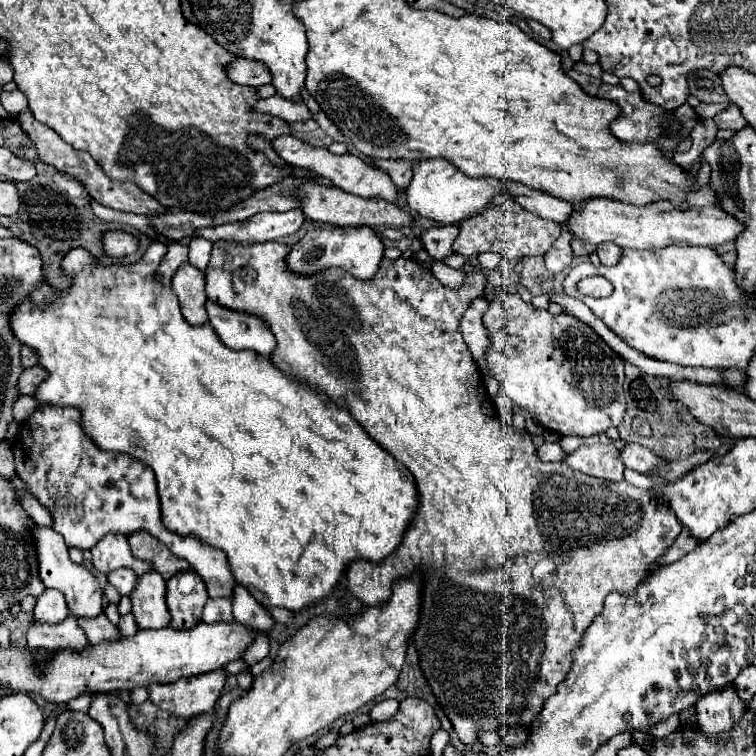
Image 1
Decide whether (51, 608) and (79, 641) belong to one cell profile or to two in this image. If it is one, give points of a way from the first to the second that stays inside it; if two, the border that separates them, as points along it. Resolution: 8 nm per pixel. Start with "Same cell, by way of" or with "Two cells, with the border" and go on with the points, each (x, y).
Two cells, with the border (34, 620), (44, 622), (45, 624), (56, 624), (60, 623), (60, 621), (63, 621), (70, 614)

